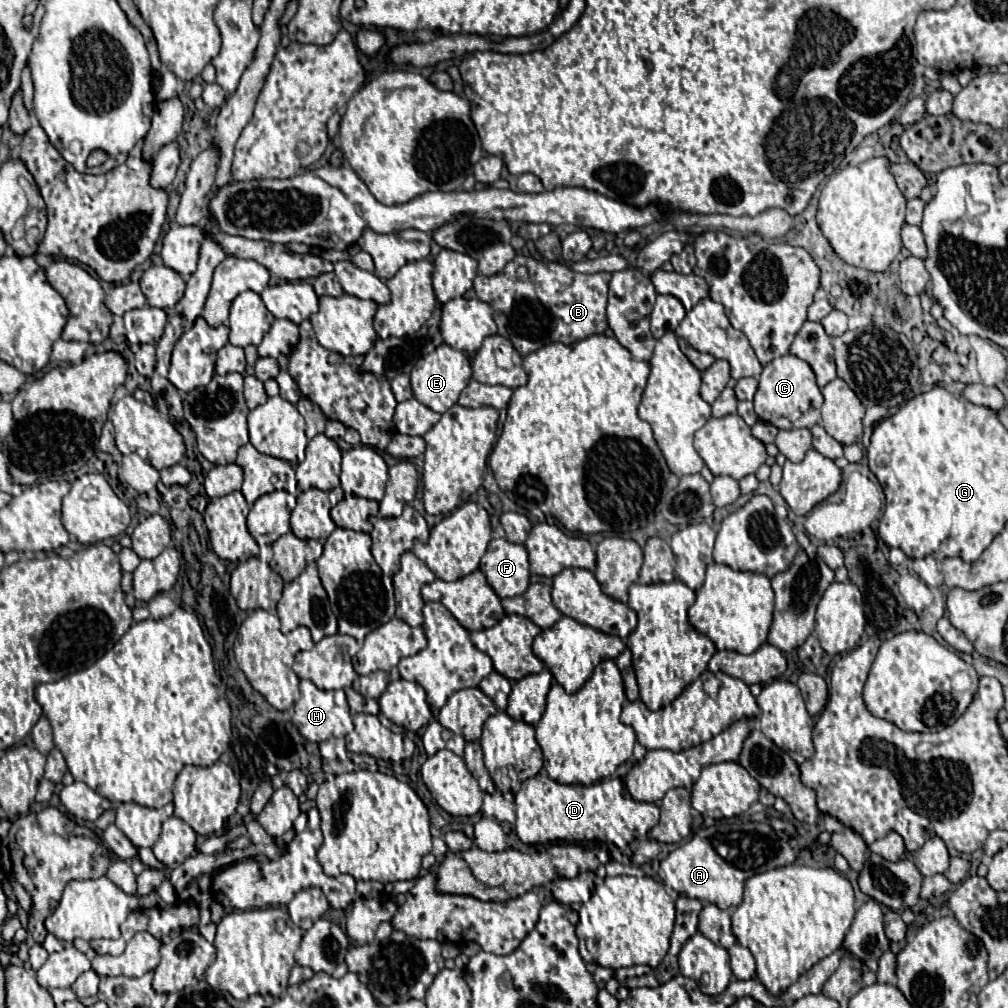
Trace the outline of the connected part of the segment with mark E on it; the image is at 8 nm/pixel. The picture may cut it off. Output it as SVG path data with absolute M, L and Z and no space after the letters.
M440 344L434 352L430 352L428 356L422 356L410 372L414 398L438 414L444 414L450 406L458 402L458 396L466 388L470 378L472 378L472 368L470 368L468 358L460 350L454 350L446 344Z

